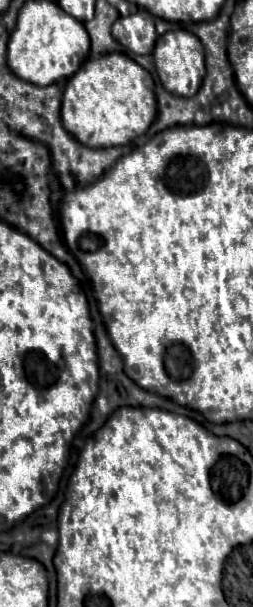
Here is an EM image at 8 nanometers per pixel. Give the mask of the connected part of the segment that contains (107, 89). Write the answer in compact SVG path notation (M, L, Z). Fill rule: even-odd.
M125 54L89 58L69 80L63 94L61 118L67 132L89 148L123 146L141 136L157 112L151 74Z

